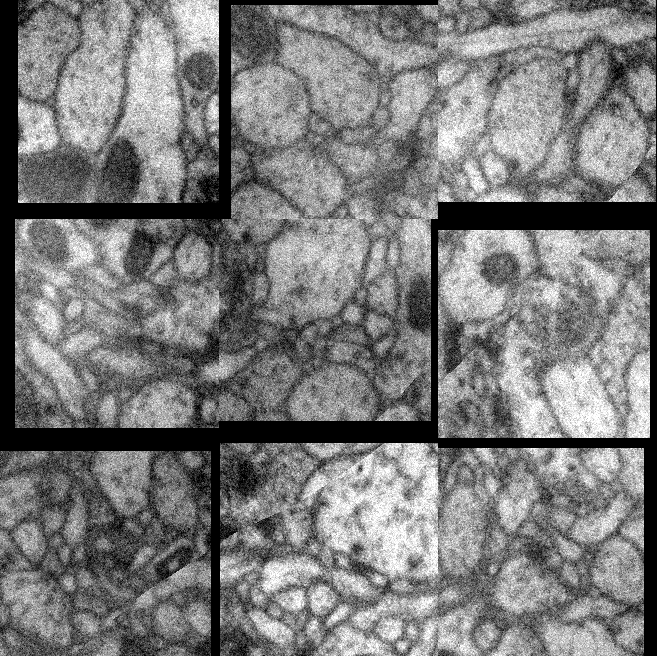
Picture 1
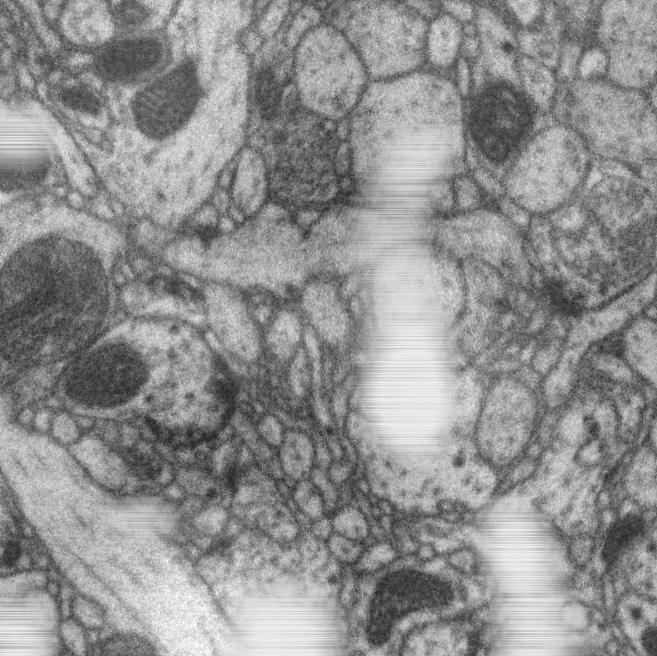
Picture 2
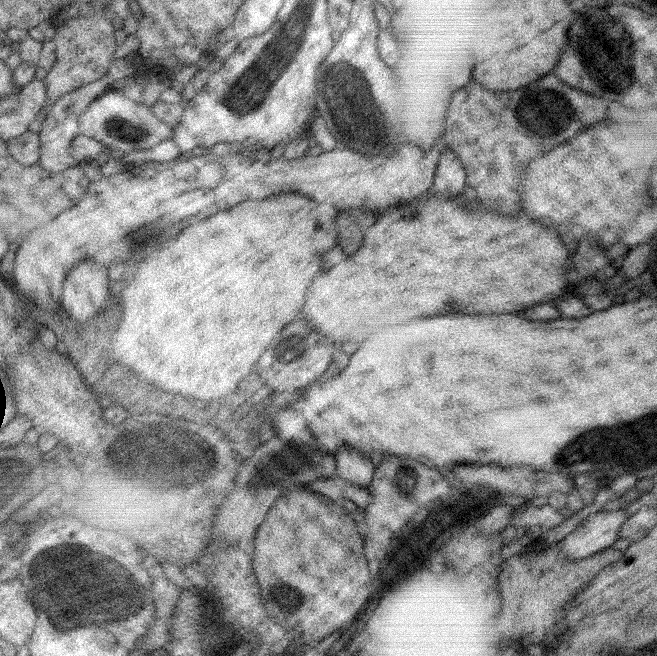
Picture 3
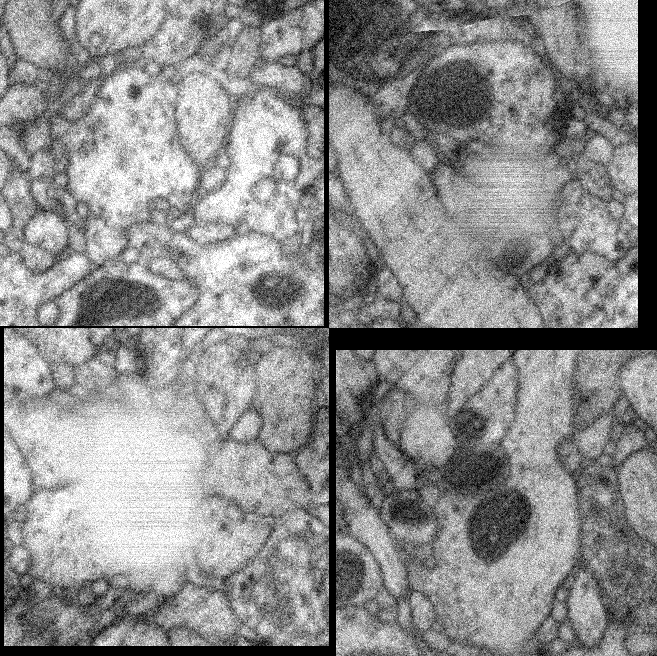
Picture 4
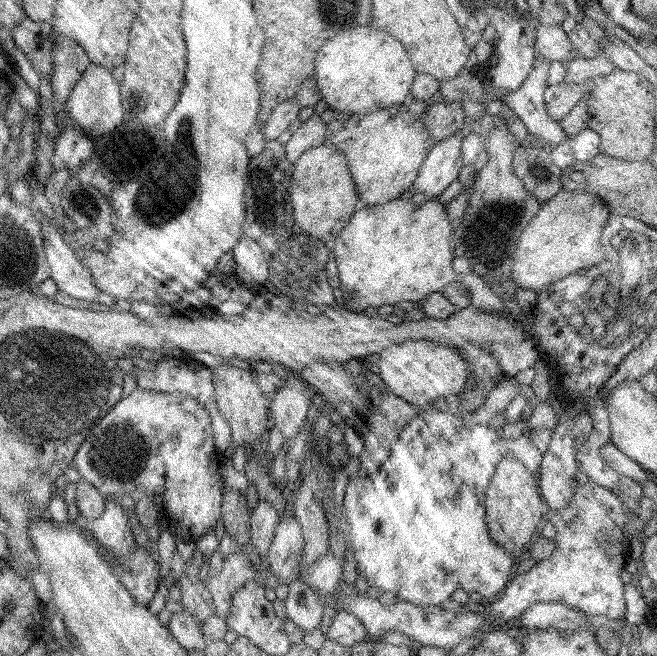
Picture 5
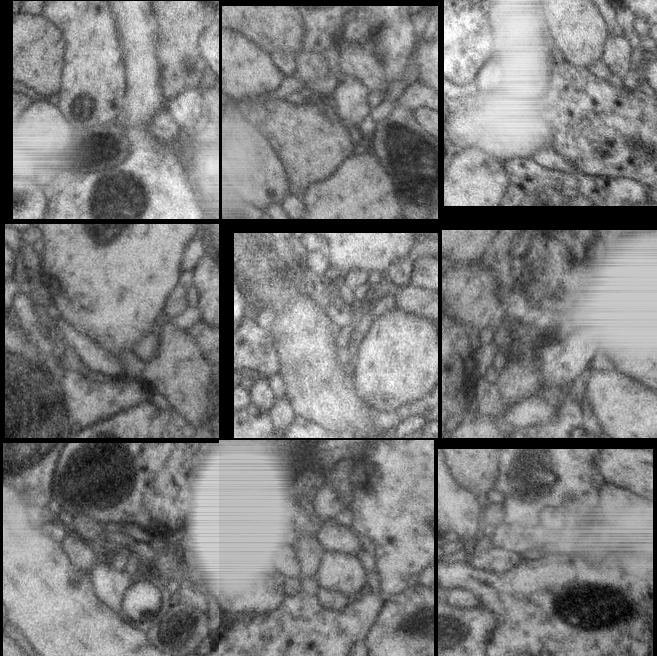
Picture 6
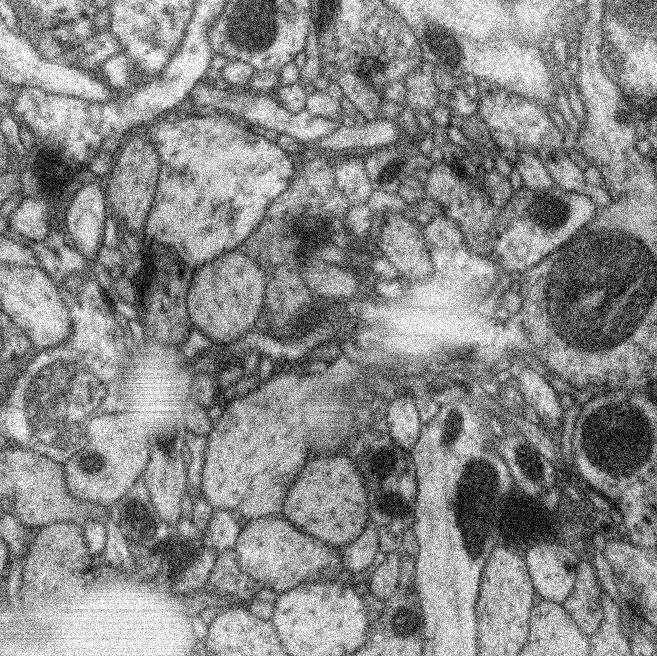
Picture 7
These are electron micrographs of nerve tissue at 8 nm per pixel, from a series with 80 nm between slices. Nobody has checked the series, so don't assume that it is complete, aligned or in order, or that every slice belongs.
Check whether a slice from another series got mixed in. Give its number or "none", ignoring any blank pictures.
3

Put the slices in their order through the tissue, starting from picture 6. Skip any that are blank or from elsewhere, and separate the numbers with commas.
6, 4, 2, 5, 7, 1

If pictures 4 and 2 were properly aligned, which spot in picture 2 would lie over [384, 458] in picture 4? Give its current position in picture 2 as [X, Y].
[43, 40]

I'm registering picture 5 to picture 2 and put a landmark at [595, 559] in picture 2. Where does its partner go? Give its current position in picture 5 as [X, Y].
[627, 638]

